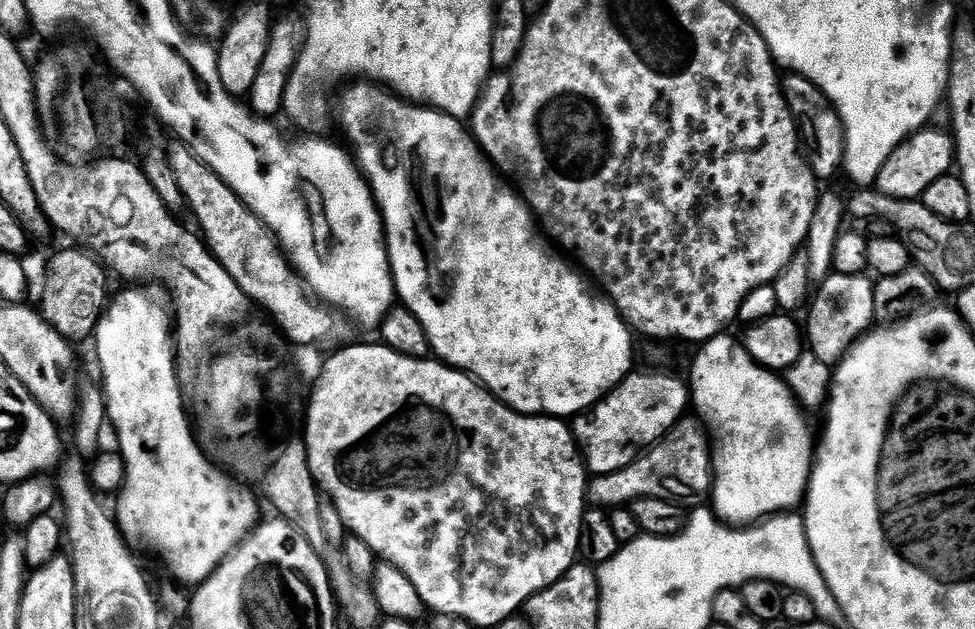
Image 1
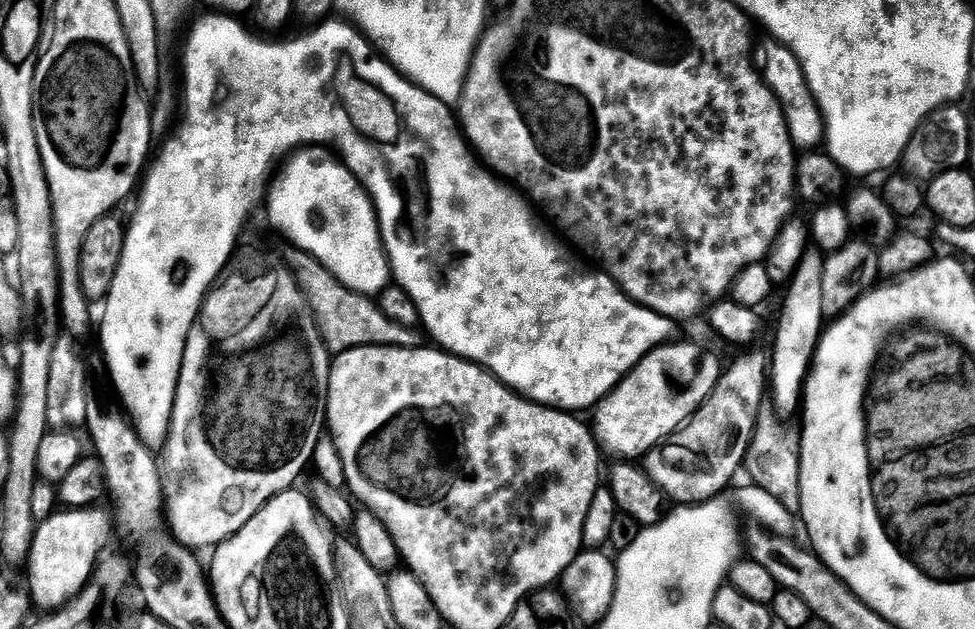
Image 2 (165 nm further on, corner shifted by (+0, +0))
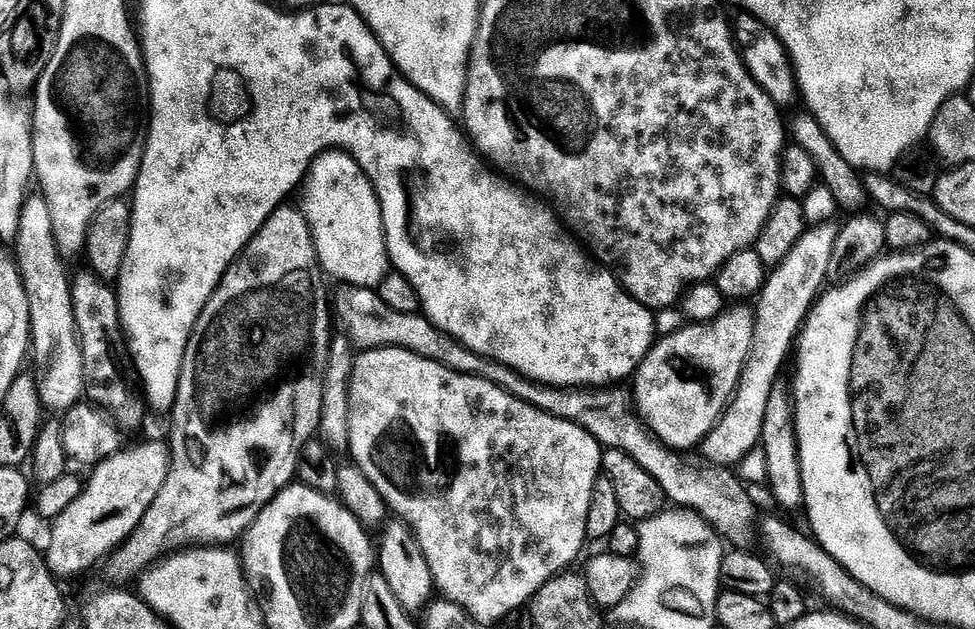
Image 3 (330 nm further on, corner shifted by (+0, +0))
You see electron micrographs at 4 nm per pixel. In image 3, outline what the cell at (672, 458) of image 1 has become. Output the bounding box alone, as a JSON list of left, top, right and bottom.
[702,222,834,466]

